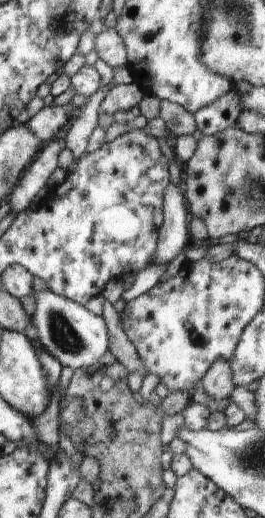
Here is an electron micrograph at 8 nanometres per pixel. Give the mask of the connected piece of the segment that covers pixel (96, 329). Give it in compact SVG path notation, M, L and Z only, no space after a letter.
M50 290L34 292L36 311L31 323L38 329L38 344L64 367L74 370L94 365L98 358L109 352L109 335L103 316L89 312L84 305L53 294Z

